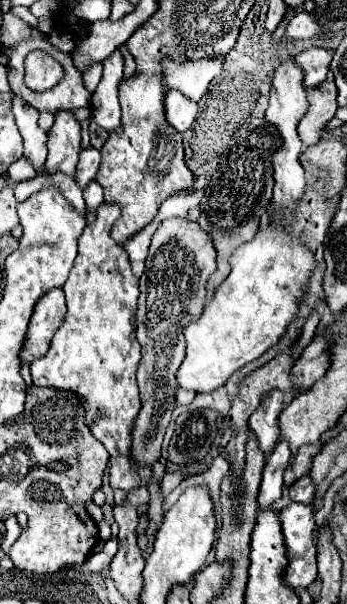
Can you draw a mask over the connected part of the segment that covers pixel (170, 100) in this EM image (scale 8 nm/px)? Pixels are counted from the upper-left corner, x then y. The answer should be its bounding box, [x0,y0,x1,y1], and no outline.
[166,91,198,133]

